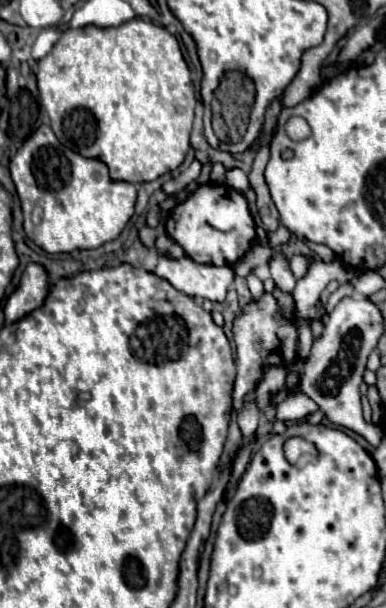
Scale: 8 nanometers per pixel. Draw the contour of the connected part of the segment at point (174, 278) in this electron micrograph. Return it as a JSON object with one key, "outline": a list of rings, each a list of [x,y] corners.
{"outline":[[[160,256],[154,274],[168,280],[186,296],[208,298],[212,302],[224,302],[228,286],[234,280],[234,272],[230,266],[218,268],[212,264],[198,264],[188,256],[180,260]]]}

